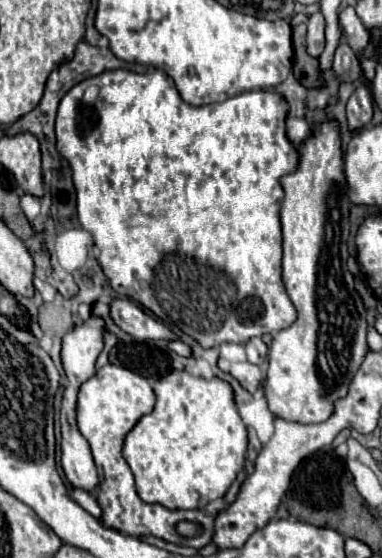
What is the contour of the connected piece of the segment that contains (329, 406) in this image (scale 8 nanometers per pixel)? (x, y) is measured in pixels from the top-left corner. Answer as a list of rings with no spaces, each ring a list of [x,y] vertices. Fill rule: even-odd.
[[[324,123],[318,127],[316,135],[310,135],[300,151],[300,165],[296,173],[280,179],[284,187],[284,201],[280,211],[282,235],[284,235],[284,259],[282,259],[282,279],[292,299],[298,319],[278,331],[270,343],[270,363],[268,377],[264,383],[264,393],[268,399],[268,407],[276,417],[298,421],[298,423],[320,423],[326,421],[334,411],[334,401],[344,397],[348,391],[348,383],[358,371],[364,355],[366,355],[366,311],[360,295],[354,289],[352,273],[346,267],[348,259],[348,185],[342,171],[342,149],[338,137],[338,123]]]

